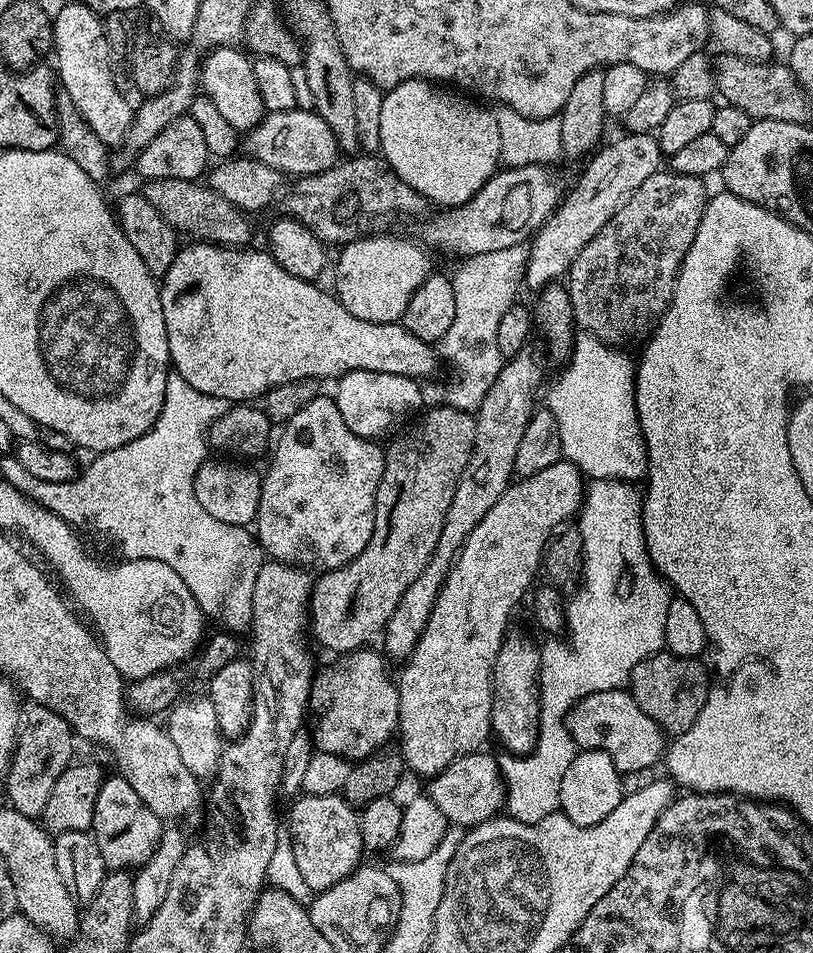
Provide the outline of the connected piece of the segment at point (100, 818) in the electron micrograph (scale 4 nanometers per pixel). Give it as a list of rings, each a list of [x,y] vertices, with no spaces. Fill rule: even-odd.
[[[113,774],[105,779],[98,790],[90,831],[102,854],[105,869],[132,870],[150,858],[160,840],[162,821],[154,814],[154,810],[146,806],[146,802],[142,802],[142,798],[138,798],[138,793],[134,791],[134,786],[130,786],[130,782],[126,782],[119,774]]]

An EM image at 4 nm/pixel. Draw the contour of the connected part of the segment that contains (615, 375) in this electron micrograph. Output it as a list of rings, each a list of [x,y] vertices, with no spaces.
[[[581,331],[576,339],[572,341],[572,352],[568,356],[564,368],[560,372],[560,377],[552,384],[552,389],[548,392],[546,407],[554,414],[554,422],[558,422],[558,438],[562,438],[562,456],[569,464],[572,464],[579,472],[583,472],[589,481],[594,480],[627,480],[631,481],[632,476],[636,476],[645,471],[648,467],[648,452],[644,448],[644,435],[640,432],[640,419],[636,413],[636,369],[634,360],[627,356],[627,351],[619,347],[603,344],[597,336],[591,336],[586,331]]]

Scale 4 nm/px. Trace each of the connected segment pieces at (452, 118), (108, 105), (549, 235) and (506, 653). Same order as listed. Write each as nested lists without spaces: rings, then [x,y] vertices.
[[[407,80],[387,89],[384,94],[379,155],[391,166],[394,174],[406,182],[406,186],[418,190],[418,194],[425,196],[433,205],[440,204],[436,206],[467,204],[476,197],[481,186],[495,177],[502,164],[495,111],[487,112],[483,103],[467,98],[472,99],[426,80]]]
[[[83,2],[64,4],[54,12],[52,46],[56,56],[54,70],[59,85],[60,82],[63,85],[62,92],[70,96],[70,102],[85,120],[86,126],[104,145],[119,145],[130,130],[134,108],[128,105],[127,98],[112,81],[114,57],[106,38],[104,20]]]
[[[647,132],[624,134],[621,140],[601,147],[583,165],[584,173],[577,178],[576,185],[569,192],[567,189],[547,222],[531,237],[523,283],[539,290],[567,277],[574,258],[582,254],[586,242],[590,242],[590,238],[594,238],[594,234],[598,234],[598,230],[602,230],[602,226],[622,210],[625,200],[642,186],[642,182],[646,182],[646,178],[661,171],[660,160],[659,139]]]
[[[505,635],[504,644],[498,650],[492,667],[492,719],[491,735],[500,739],[500,744],[513,756],[525,756],[532,752],[540,733],[540,648],[528,636]]]

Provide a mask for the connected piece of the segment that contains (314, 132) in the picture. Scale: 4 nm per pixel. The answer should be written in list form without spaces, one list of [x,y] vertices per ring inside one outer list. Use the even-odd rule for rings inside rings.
[[[302,107],[291,108],[289,112],[269,112],[264,119],[251,129],[246,136],[247,155],[251,159],[270,166],[275,172],[285,177],[299,178],[313,176],[319,172],[330,170],[341,155],[336,145],[334,130],[322,122],[322,118],[314,110]]]

